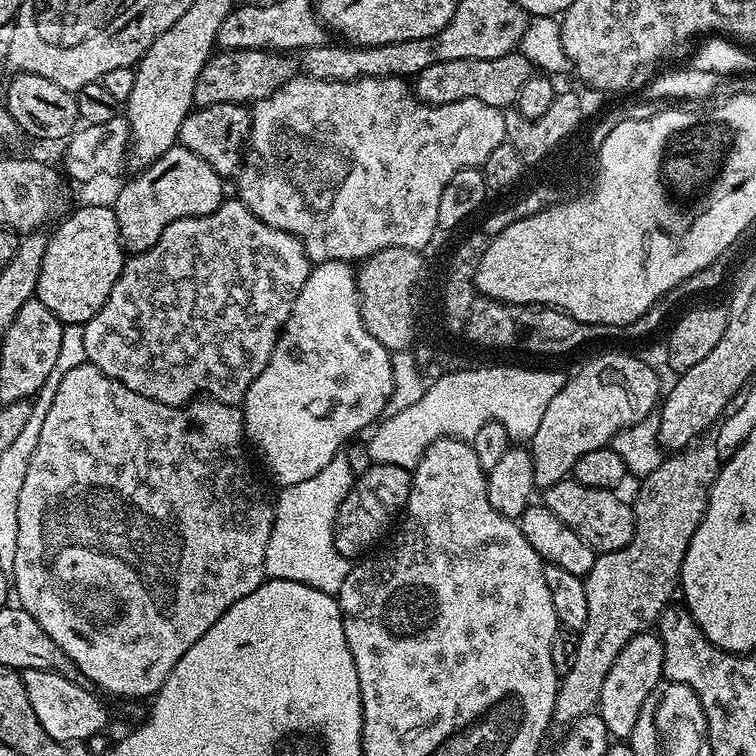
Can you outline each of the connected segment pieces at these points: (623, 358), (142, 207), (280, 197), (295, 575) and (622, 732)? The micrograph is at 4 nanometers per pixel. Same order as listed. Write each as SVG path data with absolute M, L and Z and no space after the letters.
M604 352L586 361L573 376L569 375L565 379L562 390L550 398L550 406L546 406L546 414L542 414L542 422L538 422L538 430L530 441L537 489L543 490L569 479L578 458L590 454L590 450L609 447L618 433L649 419L657 411L661 400L660 376L646 361L636 356L627 356L624 352Z
M179 146L166 150L166 154L162 154L162 158L158 158L146 168L139 169L135 175L136 177L129 184L121 186L120 193L117 194L116 201L114 201L120 227L120 241L132 254L150 250L150 246L154 246L154 242L158 242L162 230L166 230L166 226L170 226L170 222L210 214L214 210L218 210L218 206L226 199L225 181L216 173L214 166L210 166L210 162L202 162L202 158L198 158L198 154L193 154L192 151Z
M296 74L285 81L277 92L271 92L264 100L255 101L251 105L250 115L252 128L248 132L240 171L234 177L235 195L248 207L250 214L262 218L266 226L274 226L303 240L304 249L313 265L327 260L362 262L386 247L424 250L440 228L438 201L442 199L442 190L446 190L446 182L450 182L450 178L454 178L458 170L480 168L486 162L486 158L490 158L490 153L499 144L505 143L504 112L501 109L486 106L486 102L478 102L474 98L435 106L424 104L410 91L409 81L398 76L359 76L357 80L319 80L310 74Z
M341 454L326 462L314 478L285 484L279 489L280 497L274 500L274 526L270 530L270 542L266 542L264 574L267 579L302 582L306 586L314 586L314 590L340 593L342 582L346 582L350 560L338 554L332 527L336 525L338 510L346 494L350 494L356 478L346 456Z
M655 631L639 632L626 646L622 646L622 654L614 660L610 674L606 674L606 682L602 682L598 714L602 722L606 722L609 737L628 738L634 730L634 722L638 722L638 714L642 704L658 686L664 675L664 644Z

